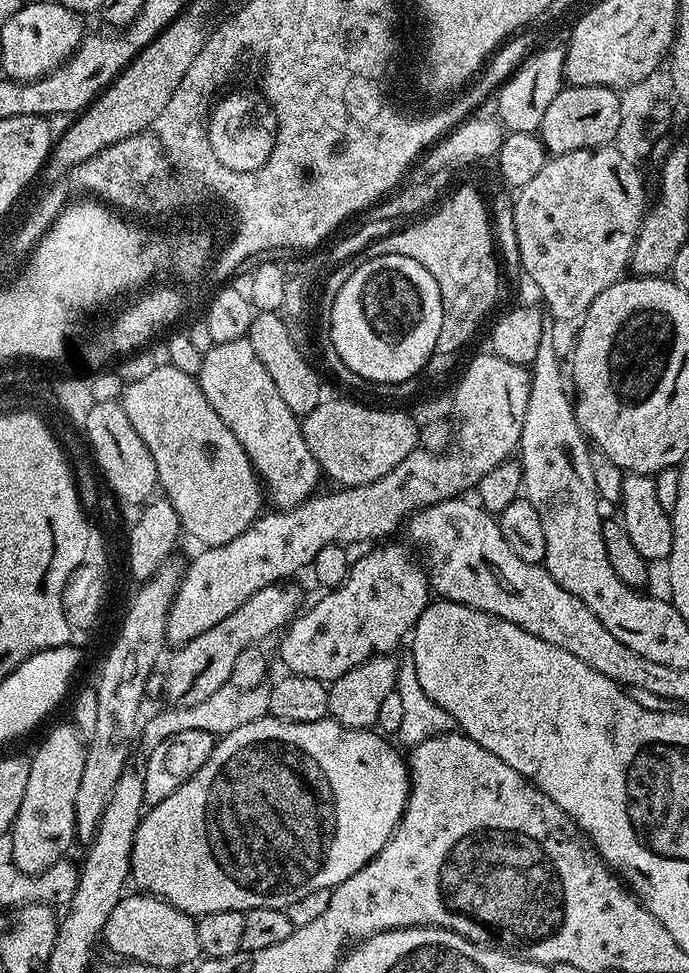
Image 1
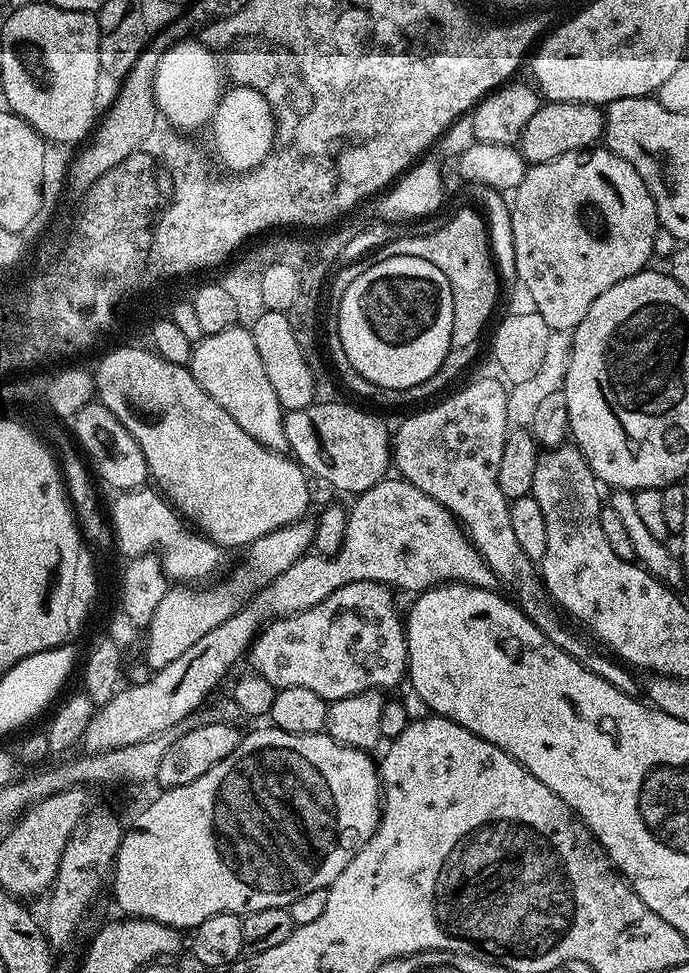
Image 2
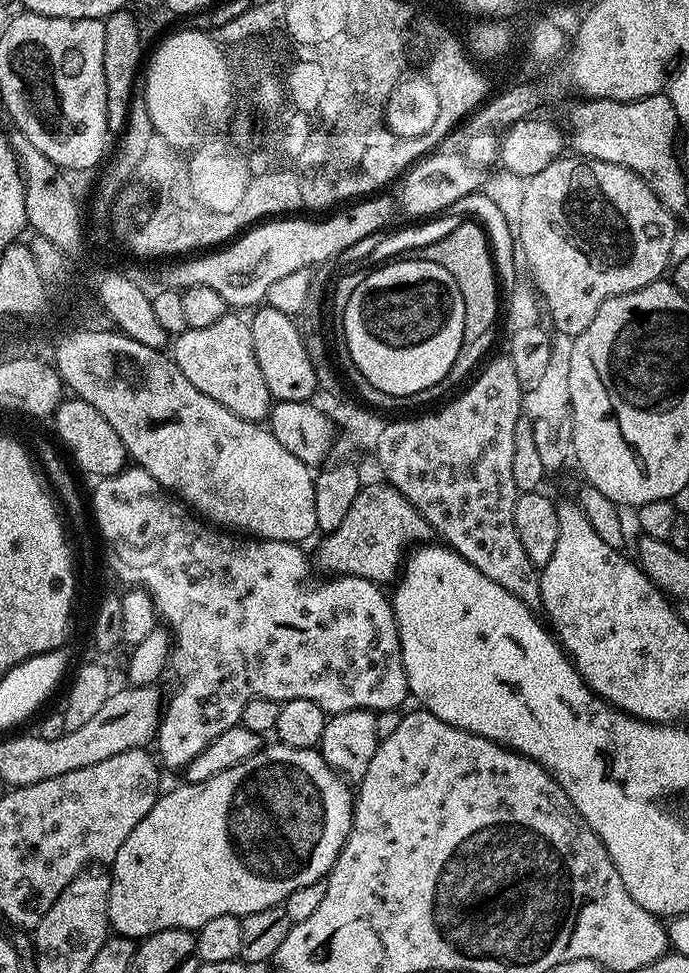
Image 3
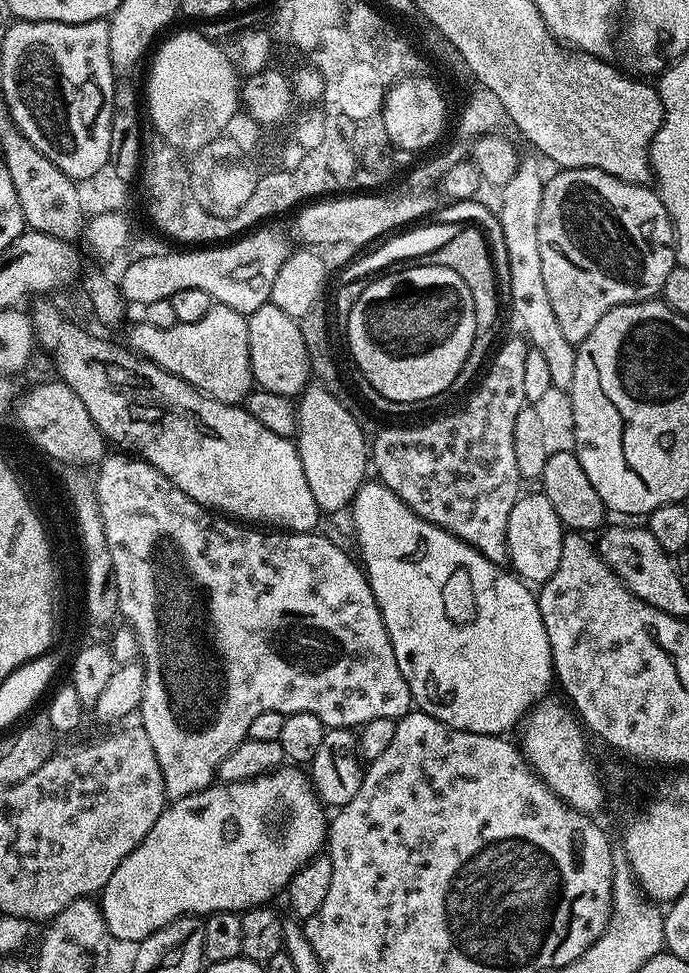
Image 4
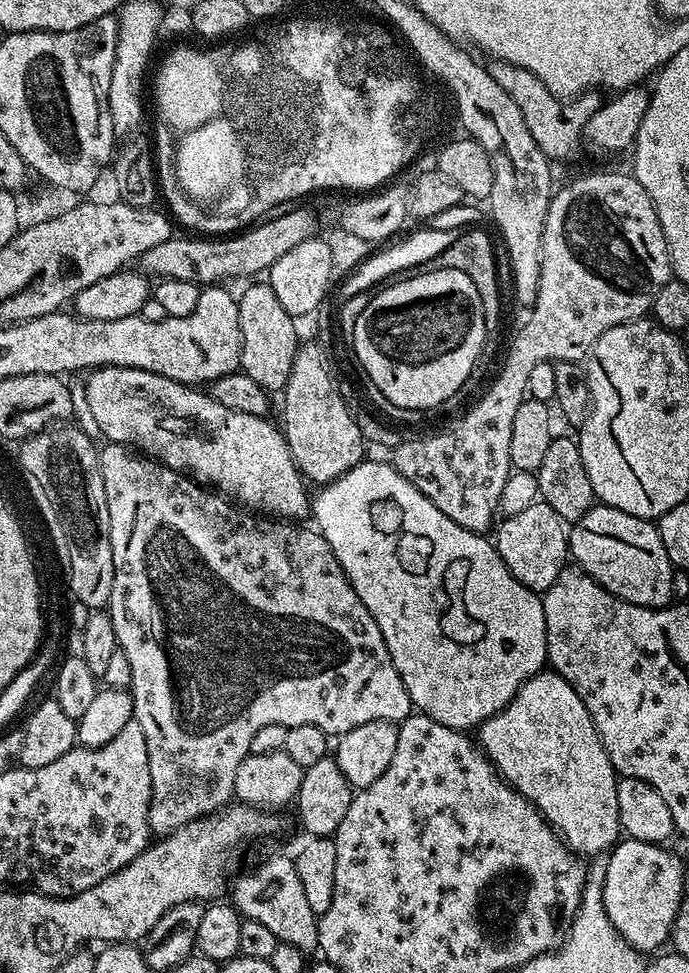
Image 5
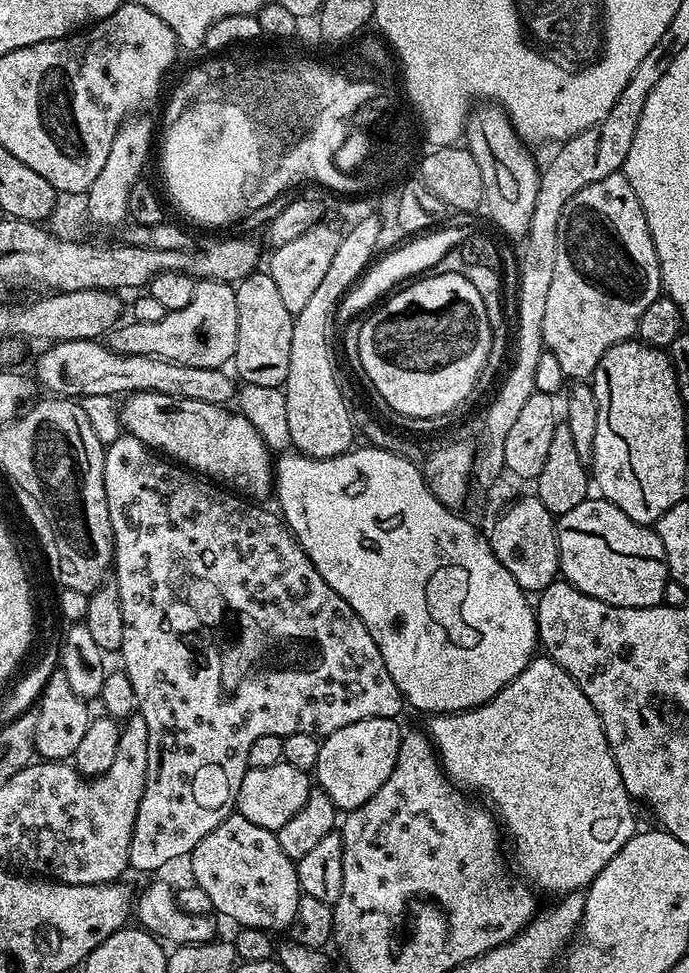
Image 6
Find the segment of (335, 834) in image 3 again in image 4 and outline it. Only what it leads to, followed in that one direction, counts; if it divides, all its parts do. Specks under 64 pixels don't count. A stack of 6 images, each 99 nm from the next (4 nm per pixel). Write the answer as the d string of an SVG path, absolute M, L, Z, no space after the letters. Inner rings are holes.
M281 766L273 768L271 772L261 776L255 776L253 780L239 780L233 784L216 782L210 788L203 788L200 792L190 794L186 798L171 801L158 818L158 822L154 822L154 826L150 826L150 834L146 834L146 838L142 838L142 842L138 842L136 849L130 854L126 854L126 858L122 858L122 866L118 866L118 870L114 870L114 874L110 874L110 882L106 882L104 891L99 893L98 903L108 927L109 937L113 941L139 942L145 940L150 934L154 934L154 930L174 922L179 916L207 918L213 912L243 913L249 908L267 905L270 901L268 899L278 895L279 892L281 895L287 889L290 878L294 878L294 874L298 874L298 870L302 870L302 866L306 866L306 862L321 855L326 844L330 823L329 817L327 815L324 817L325 805L321 804L315 788L312 787L311 779L305 773L303 776L300 772L303 771L296 766Z

